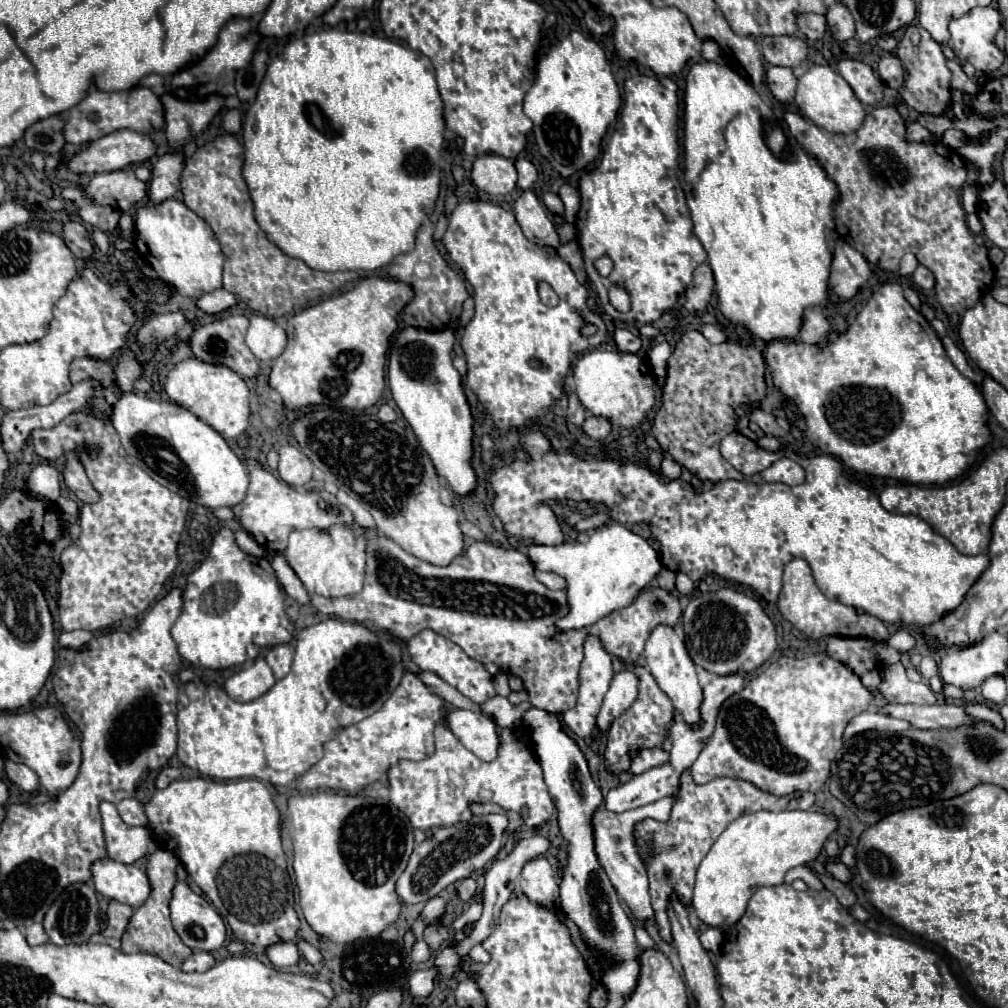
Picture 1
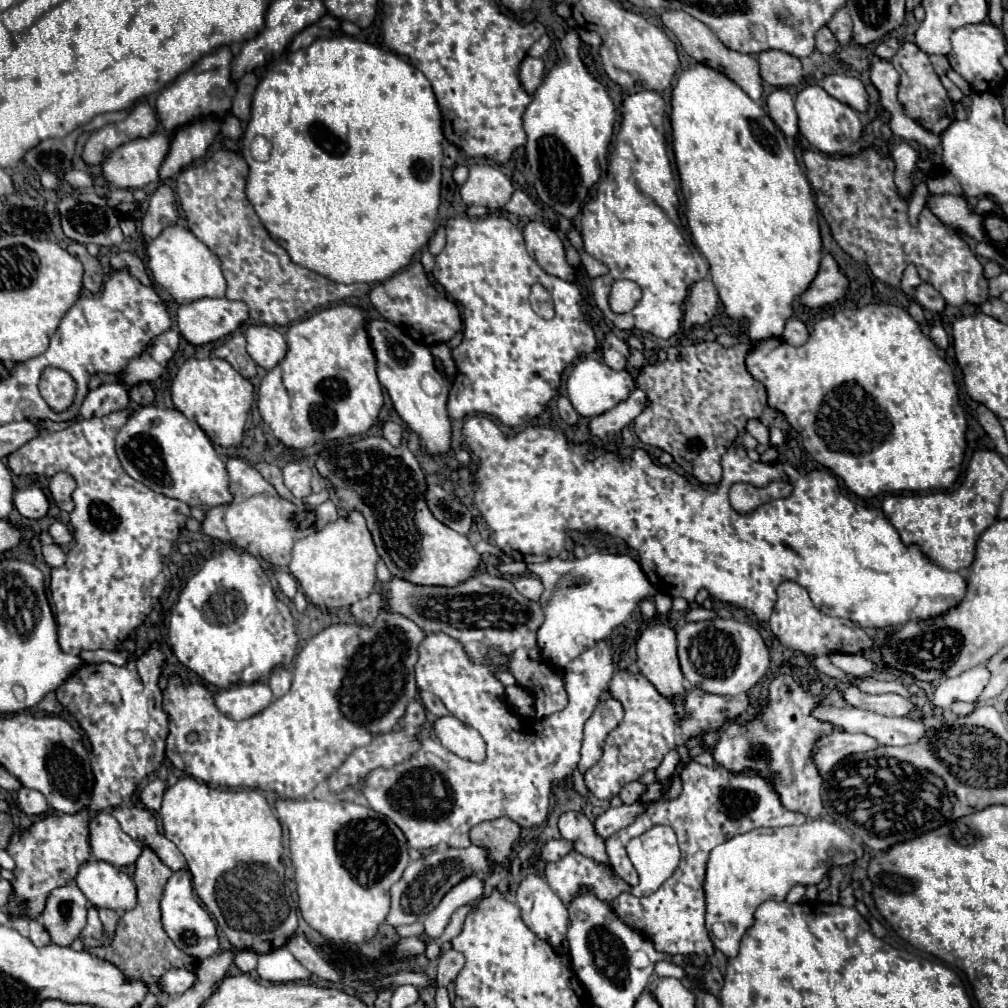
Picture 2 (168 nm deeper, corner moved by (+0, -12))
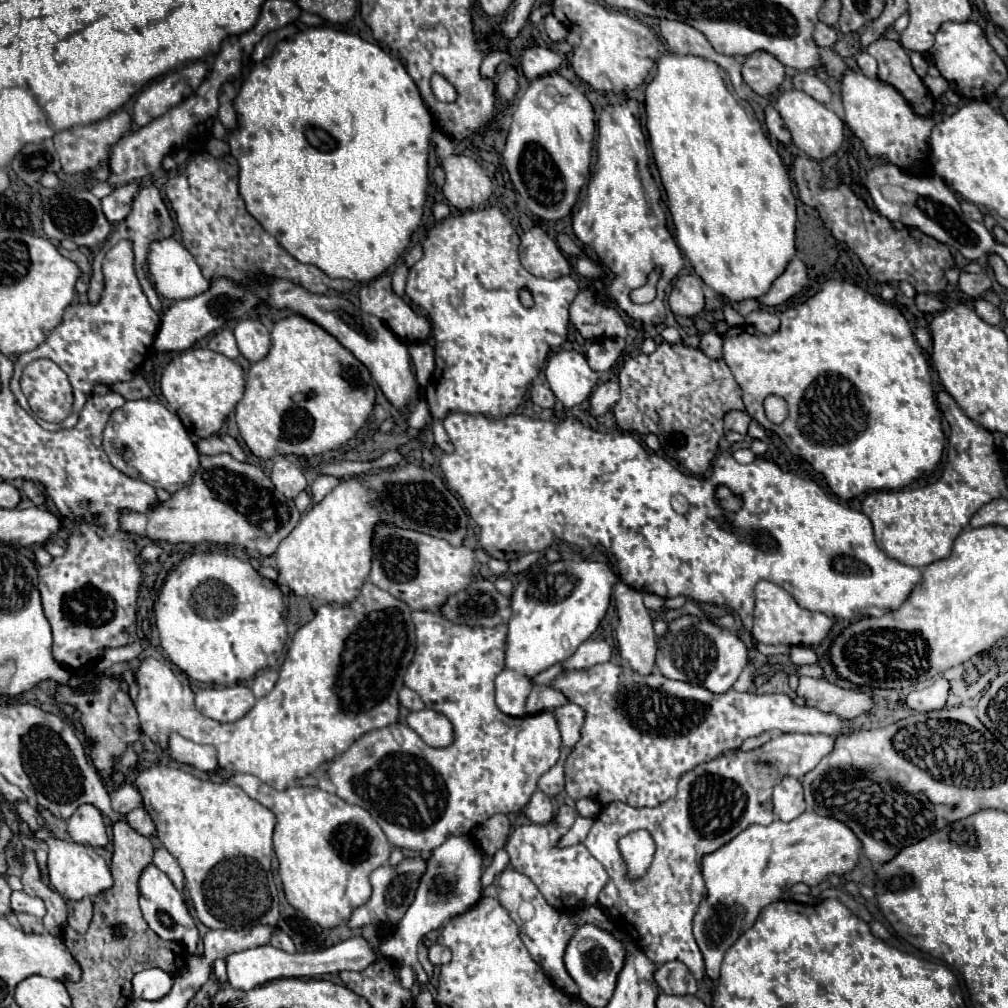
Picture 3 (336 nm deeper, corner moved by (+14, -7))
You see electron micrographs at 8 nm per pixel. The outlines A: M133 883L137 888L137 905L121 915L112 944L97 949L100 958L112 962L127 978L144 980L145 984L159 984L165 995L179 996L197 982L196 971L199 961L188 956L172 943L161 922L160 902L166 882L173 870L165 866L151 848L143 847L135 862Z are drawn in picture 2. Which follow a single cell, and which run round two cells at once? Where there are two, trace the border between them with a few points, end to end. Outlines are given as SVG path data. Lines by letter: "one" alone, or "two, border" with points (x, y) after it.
A: two, border (195, 971), (185, 968), (169, 969), (157, 983)

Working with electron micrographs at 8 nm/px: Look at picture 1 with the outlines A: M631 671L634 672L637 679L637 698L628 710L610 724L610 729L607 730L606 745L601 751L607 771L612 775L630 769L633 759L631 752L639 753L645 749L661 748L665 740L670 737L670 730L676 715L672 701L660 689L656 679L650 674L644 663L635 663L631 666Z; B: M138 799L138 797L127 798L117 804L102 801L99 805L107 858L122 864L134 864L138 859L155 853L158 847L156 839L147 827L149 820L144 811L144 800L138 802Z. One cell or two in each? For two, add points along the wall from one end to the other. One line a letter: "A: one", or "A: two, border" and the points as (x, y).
A: one
B: two, border (116, 804), (119, 816), (126, 823), (146, 827)

